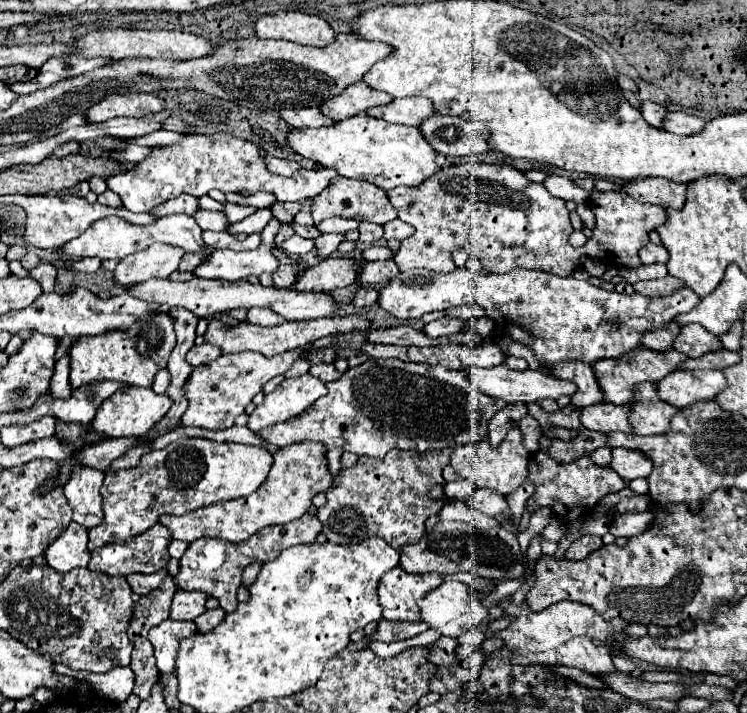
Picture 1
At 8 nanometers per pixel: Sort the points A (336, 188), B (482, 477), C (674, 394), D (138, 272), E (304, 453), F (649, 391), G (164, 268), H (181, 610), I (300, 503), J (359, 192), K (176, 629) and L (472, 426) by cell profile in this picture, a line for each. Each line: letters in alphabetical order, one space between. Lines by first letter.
A J
B
C
D G
E I
F
H
K
L

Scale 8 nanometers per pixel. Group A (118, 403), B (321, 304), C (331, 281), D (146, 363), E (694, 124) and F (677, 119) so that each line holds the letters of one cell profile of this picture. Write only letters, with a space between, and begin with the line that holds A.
A
B
C
D
E F

